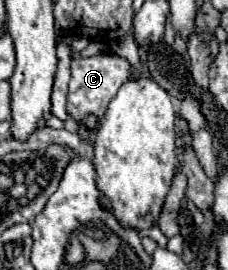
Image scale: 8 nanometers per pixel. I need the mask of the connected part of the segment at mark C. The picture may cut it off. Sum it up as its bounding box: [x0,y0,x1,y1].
[68,53,132,121]

